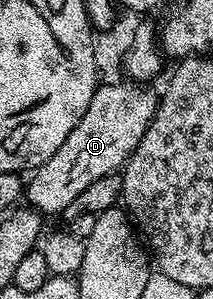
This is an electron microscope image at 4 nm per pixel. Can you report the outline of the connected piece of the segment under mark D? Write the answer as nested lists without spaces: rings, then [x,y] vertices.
[[[130,79],[122,80],[115,81],[112,85],[100,84],[96,88],[93,99],[89,99],[89,107],[85,107],[85,115],[81,115],[77,127],[69,131],[69,139],[65,139],[65,143],[61,143],[61,147],[53,151],[51,158],[30,174],[31,181],[29,177],[25,185],[25,201],[30,208],[37,209],[44,215],[62,215],[65,207],[69,207],[69,203],[73,203],[73,199],[77,199],[77,195],[81,195],[81,191],[89,187],[89,183],[110,173],[119,173],[126,165],[137,143],[141,143],[141,135],[145,135],[149,123],[155,118],[157,97],[147,90],[146,84]]]

